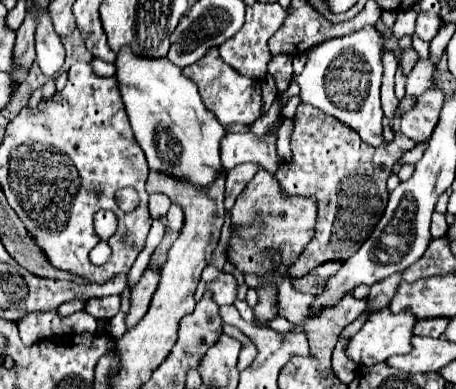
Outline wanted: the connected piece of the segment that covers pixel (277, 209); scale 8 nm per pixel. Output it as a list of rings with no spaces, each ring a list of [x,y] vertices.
[[[259,170],[255,178],[245,186],[245,190],[239,194],[235,206],[231,208],[231,222],[233,224],[243,224],[243,220],[251,220],[251,216],[259,216],[263,224],[267,224],[267,232],[255,240],[255,244],[243,244],[243,240],[235,240],[231,236],[229,240],[229,260],[235,262],[239,270],[245,274],[257,274],[263,280],[263,286],[257,290],[257,306],[253,306],[255,326],[267,326],[273,318],[277,318],[277,290],[273,283],[273,270],[271,258],[279,256],[283,262],[277,272],[285,278],[289,276],[287,270],[289,266],[301,256],[305,246],[313,240],[315,236],[315,222],[317,222],[317,202],[315,198],[305,198],[305,196],[287,196],[281,190],[281,184],[275,180],[273,174]]]

